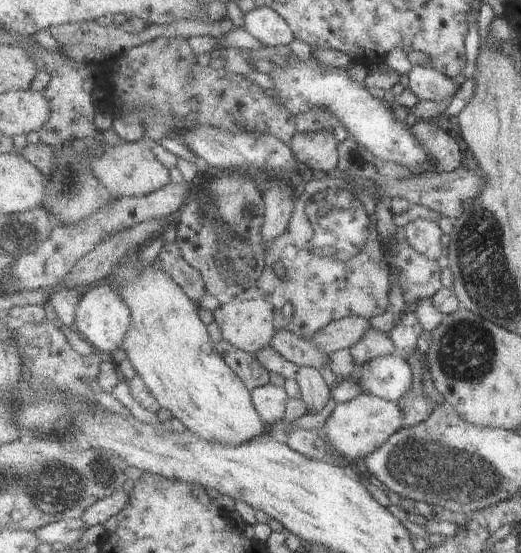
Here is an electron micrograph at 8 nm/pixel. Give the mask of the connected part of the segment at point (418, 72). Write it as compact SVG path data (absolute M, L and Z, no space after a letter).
M414 65L405 77L407 86L420 102L444 102L450 98L454 99L462 88L456 80L430 66Z

